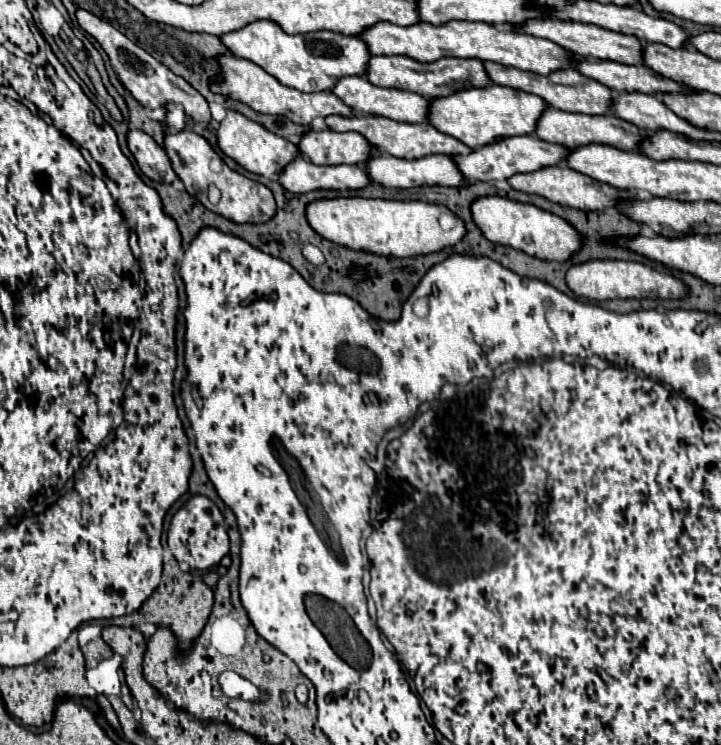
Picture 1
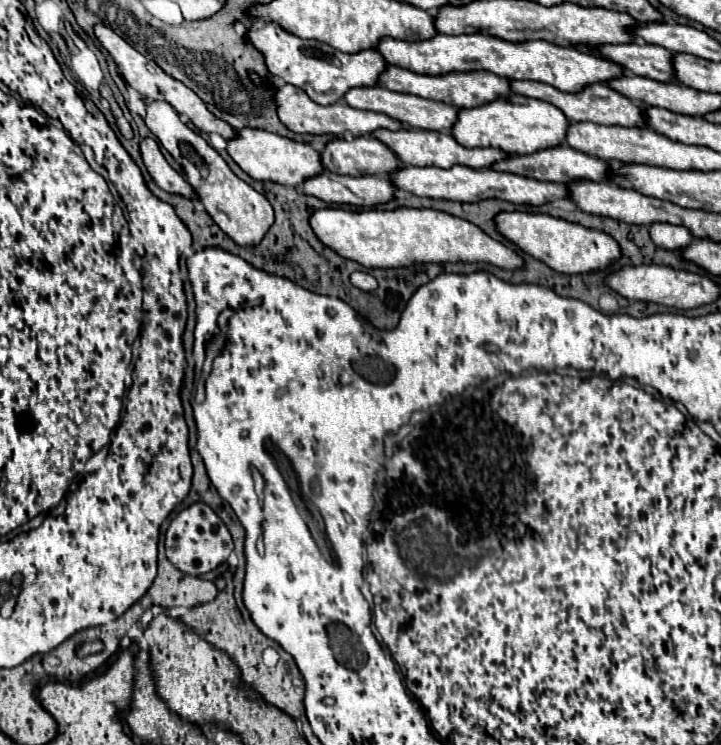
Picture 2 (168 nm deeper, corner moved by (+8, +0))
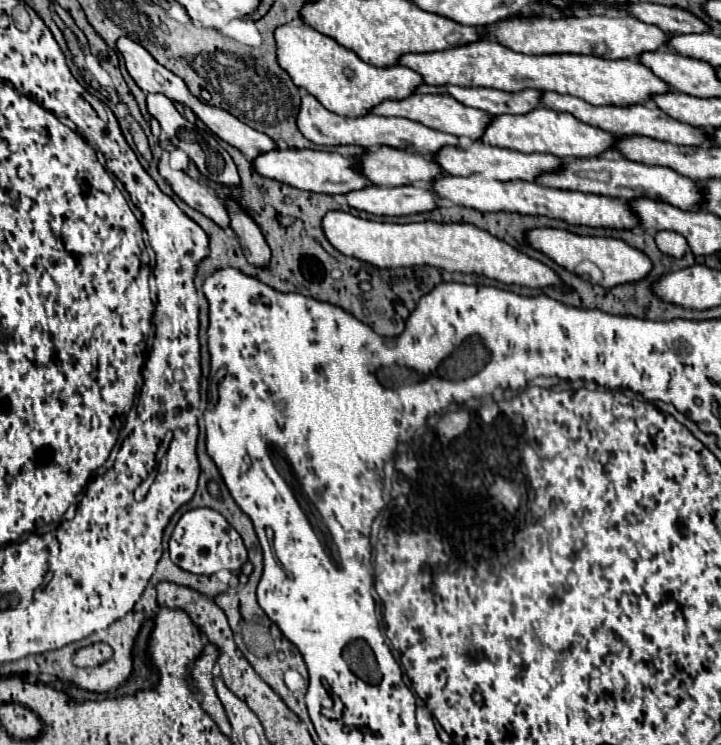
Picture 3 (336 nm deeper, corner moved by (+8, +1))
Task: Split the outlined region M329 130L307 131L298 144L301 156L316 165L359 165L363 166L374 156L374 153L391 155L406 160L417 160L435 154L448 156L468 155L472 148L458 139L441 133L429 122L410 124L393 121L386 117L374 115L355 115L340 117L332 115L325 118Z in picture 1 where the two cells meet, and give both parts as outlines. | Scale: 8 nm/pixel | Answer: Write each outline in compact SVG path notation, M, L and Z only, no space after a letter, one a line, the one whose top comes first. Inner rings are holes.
M332 115L325 118L329 130L336 132L356 132L363 135L375 147L375 153L391 155L406 160L417 160L435 154L448 156L468 155L472 148L464 145L458 139L450 137L447 133L441 133L429 122L422 124L410 124L401 121L393 121L386 117L374 115L355 115L354 117L340 117Z
M307 131L298 144L301 156L316 165L363 166L374 156L375 147L356 132Z

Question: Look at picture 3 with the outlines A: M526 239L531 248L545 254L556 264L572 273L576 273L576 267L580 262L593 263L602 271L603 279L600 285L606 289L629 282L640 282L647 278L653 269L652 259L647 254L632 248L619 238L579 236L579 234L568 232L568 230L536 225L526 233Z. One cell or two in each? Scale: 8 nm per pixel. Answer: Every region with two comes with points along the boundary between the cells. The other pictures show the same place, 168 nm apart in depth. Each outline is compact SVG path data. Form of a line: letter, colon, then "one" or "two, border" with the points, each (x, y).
A: one

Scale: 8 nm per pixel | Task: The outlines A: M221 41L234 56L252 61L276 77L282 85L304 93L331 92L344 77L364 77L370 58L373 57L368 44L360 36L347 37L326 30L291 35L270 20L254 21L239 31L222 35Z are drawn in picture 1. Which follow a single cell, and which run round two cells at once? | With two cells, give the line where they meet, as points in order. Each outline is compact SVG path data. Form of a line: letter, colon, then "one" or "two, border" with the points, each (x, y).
A: one

